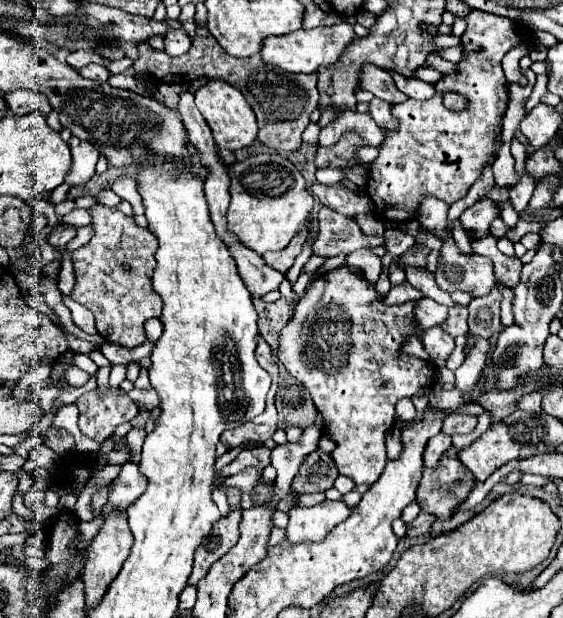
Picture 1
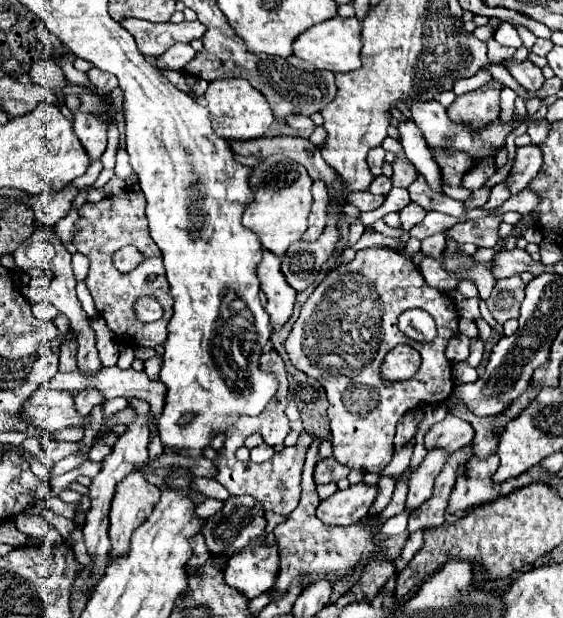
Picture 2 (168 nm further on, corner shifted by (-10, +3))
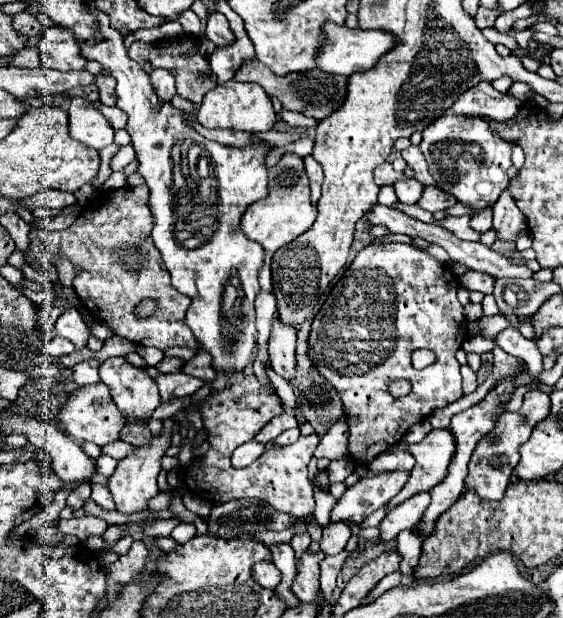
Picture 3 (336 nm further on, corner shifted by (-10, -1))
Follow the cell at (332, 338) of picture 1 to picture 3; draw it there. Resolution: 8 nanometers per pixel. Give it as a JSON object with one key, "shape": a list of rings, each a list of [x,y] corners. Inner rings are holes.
{"shape":[[[373,242],[363,248],[345,274],[335,282],[327,302],[313,320],[309,336],[309,356],[335,390],[339,392],[345,412],[349,414],[349,456],[359,464],[369,464],[389,446],[399,442],[407,430],[427,418],[433,410],[443,408],[463,396],[461,374],[455,352],[461,348],[467,336],[467,322],[463,316],[463,306],[457,300],[459,280],[451,268],[441,264],[429,252],[411,244],[383,244]],[[389,312],[395,312],[395,322],[389,324]],[[417,348],[427,348],[437,354],[437,362],[425,370],[415,370],[411,364],[411,354]],[[391,374],[401,374],[401,378],[411,382],[411,392],[403,398],[389,394],[387,386]]]}

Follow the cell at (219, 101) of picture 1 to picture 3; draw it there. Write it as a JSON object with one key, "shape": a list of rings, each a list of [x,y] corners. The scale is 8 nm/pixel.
{"shape":[[[229,80],[225,84],[217,84],[203,96],[197,120],[205,128],[229,128],[243,132],[267,132],[275,126],[277,116],[271,106],[269,96],[259,84],[243,84],[237,80]]]}

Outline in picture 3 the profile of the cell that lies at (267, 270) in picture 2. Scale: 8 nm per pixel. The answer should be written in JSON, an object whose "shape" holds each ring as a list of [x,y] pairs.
{"shape":[[[279,318],[273,320],[273,332],[269,338],[269,360],[271,360],[271,368],[283,376],[285,380],[293,380],[295,378],[295,330],[291,330],[291,326],[283,326],[283,322]]]}

